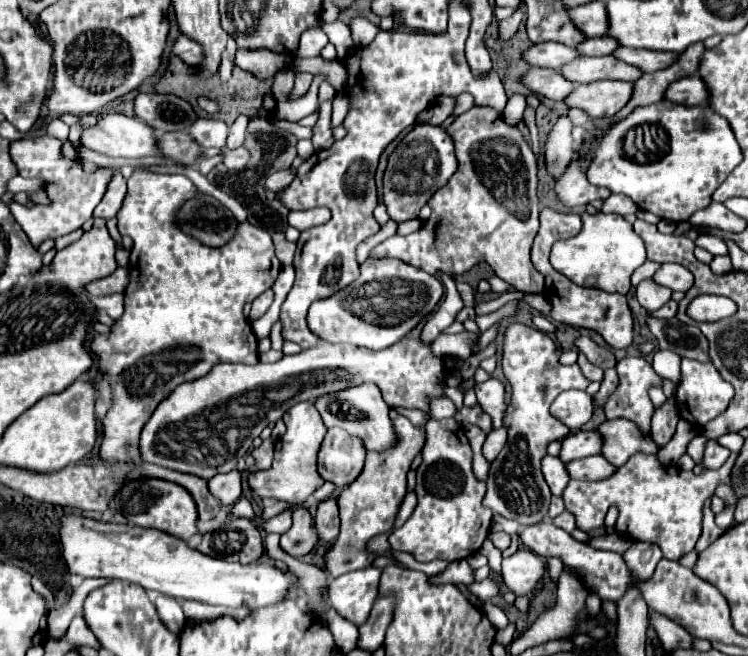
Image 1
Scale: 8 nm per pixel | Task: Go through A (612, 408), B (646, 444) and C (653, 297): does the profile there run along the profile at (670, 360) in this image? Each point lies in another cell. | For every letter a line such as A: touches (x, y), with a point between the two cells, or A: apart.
A: touches (655, 370)
B: apart
C: apart

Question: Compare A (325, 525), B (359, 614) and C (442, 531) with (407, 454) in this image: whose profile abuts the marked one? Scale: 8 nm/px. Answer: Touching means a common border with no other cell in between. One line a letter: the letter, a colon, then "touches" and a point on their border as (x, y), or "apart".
A: touches (338, 518)
B: touches (352, 570)
C: touches (424, 439)

